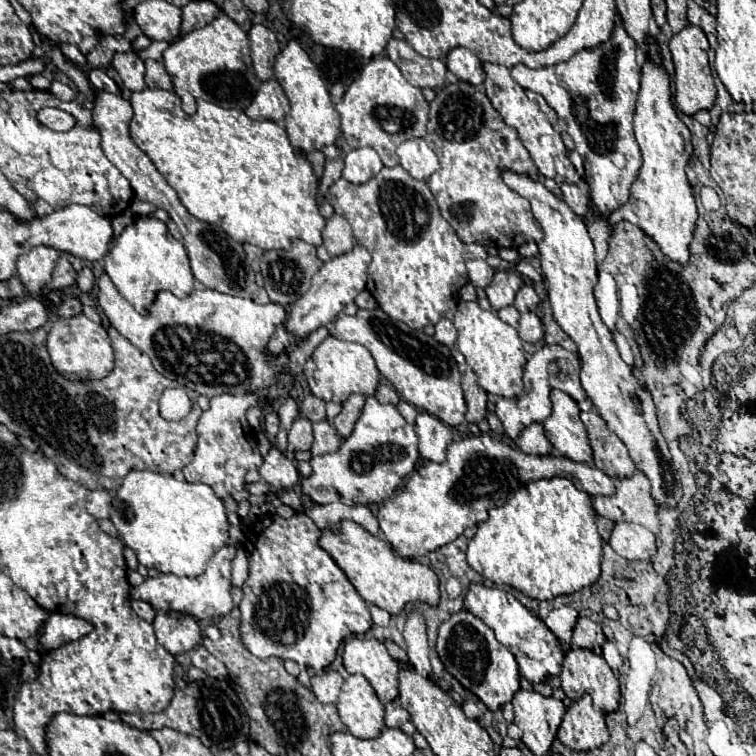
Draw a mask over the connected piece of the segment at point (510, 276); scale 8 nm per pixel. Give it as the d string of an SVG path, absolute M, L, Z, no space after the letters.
M499 270L493 278L493 282L487 286L487 298L493 306L493 310L501 310L505 306L511 306L515 300L515 294L521 288L521 278L513 270Z

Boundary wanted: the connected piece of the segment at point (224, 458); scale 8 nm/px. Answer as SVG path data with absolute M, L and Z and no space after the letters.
M221 394L211 398L211 408L205 410L197 422L197 446L193 452L193 460L183 468L183 476L189 482L209 484L219 498L229 498L235 492L245 488L245 474L249 470L257 470L263 464L263 456L259 454L257 442L251 436L249 426L245 424L245 412L251 406L257 406L259 394Z

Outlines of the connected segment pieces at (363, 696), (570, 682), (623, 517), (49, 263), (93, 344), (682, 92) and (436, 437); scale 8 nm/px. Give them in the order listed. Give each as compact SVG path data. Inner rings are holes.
M337 660L331 668L343 674L343 686L337 702L341 722L357 738L377 738L383 730L385 706L377 698L371 684L359 674L347 674Z
M567 650L565 660L563 660L563 670L561 670L561 688L567 694L571 702L577 702L583 698L583 694L589 694L593 698L593 706L601 710L603 714L617 712L619 700L621 700L621 690L619 690L619 680L611 672L609 664L603 660L603 656L595 654L593 650Z
M635 472L627 480L617 482L617 492L613 496L595 496L593 508L599 516L613 522L635 522L659 534L659 506L651 498L651 486L643 472Z
M49 246L31 248L27 254L17 258L17 274L29 294L39 294L49 282L59 252Z
M85 314L73 318L57 318L47 336L47 350L51 354L51 364L55 370L71 380L99 380L113 370L113 348L107 330L89 320Z
M685 26L679 34L675 34L669 42L671 54L673 54L673 64L675 64L675 102L677 108L683 114L697 114L699 110L709 110L715 104L717 88L709 70L709 60L707 60L707 38L699 26Z
M419 412L415 432L419 436L419 454L431 462L445 462L445 450L453 440L451 428L439 418Z

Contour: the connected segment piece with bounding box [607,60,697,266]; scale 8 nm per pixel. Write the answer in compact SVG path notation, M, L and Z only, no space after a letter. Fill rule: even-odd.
M647 60L641 76L641 90L635 108L635 138L639 142L643 164L637 180L631 186L631 196L625 206L609 216L609 224L619 224L627 220L639 226L651 240L655 240L661 252L673 262L689 264L689 244L693 242L693 232L697 224L697 208L691 184L685 174L685 166L691 158L691 134L687 126L679 120L671 104L669 76L655 62Z

